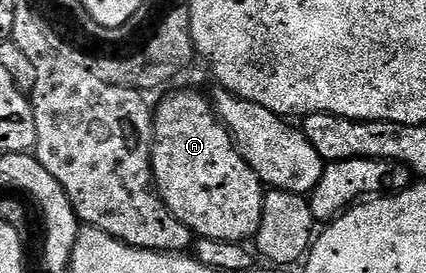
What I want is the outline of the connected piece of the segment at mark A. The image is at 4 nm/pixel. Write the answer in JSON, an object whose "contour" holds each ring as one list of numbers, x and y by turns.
{"contour":[[175,92,157,104,153,119,153,184,167,209,196,237,250,241,261,226,265,185,235,147,212,101,199,92]]}

